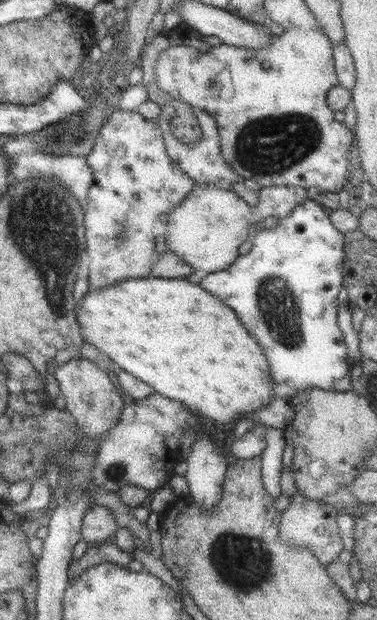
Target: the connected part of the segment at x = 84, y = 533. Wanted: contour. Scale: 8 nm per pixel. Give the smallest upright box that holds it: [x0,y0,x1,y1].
[81,505,118,542]

